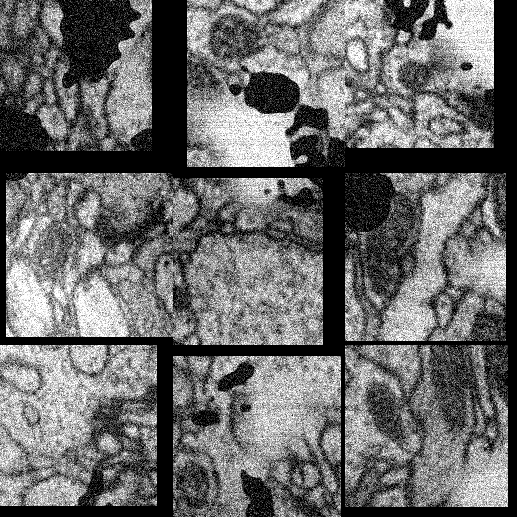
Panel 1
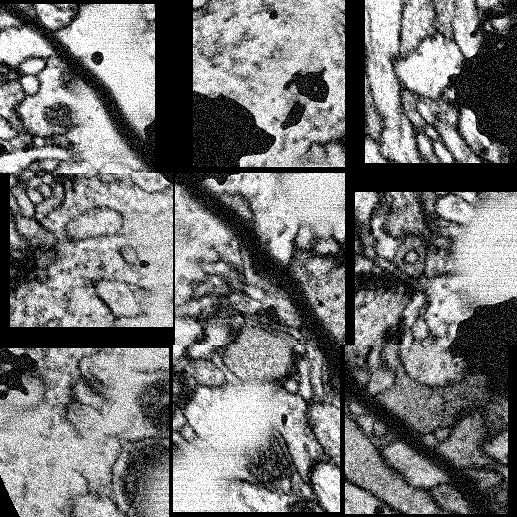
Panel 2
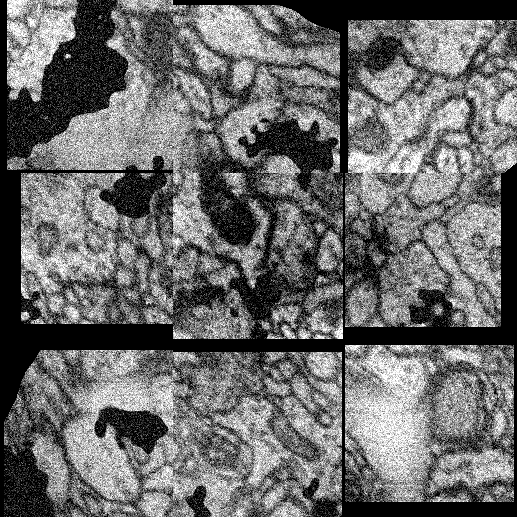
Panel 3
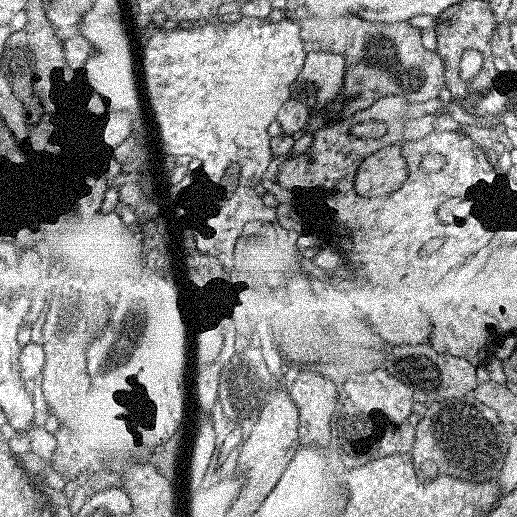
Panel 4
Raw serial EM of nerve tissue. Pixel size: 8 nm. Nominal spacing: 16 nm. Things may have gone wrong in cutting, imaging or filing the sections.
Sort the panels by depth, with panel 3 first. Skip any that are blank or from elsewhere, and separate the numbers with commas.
3, 4, 1, 2

